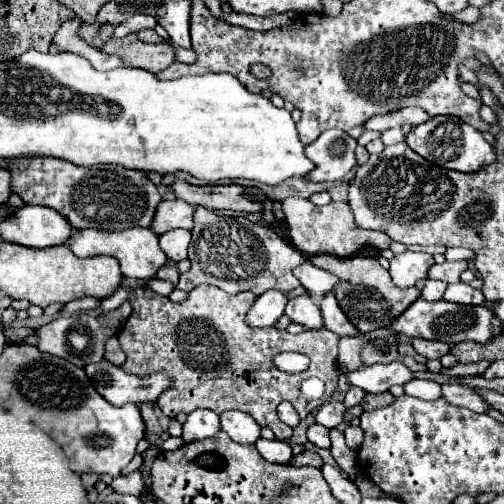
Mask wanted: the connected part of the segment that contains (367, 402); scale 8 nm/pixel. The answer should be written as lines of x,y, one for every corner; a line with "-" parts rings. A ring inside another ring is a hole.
369,393
369,395
365,395
365,397
363,397
361,405
363,405
363,409
365,409
365,411
369,411
369,409
385,407
385,405
389,405
391,401
393,401
393,395
391,395
391,393
379,393
379,395

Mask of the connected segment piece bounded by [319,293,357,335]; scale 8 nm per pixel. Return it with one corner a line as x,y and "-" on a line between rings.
327,293
319,299
319,309
323,313
323,323
329,331
333,331
337,335
357,335
357,329
347,321
347,317
339,309
333,293

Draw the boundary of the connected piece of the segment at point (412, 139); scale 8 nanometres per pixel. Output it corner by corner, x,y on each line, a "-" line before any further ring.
437,115
431,121
413,127
411,133
407,135
407,145
427,161
455,171
473,173
495,161
495,149
491,143
487,143
483,133
463,123
459,117
451,117
451,115

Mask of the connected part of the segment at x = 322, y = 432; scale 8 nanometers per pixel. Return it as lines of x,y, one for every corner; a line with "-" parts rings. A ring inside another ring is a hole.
313,423
309,429
307,429
307,439
313,443
313,445
317,445
317,447
325,447
325,449
329,449
329,429
327,427
323,427
323,425
317,425
317,423

